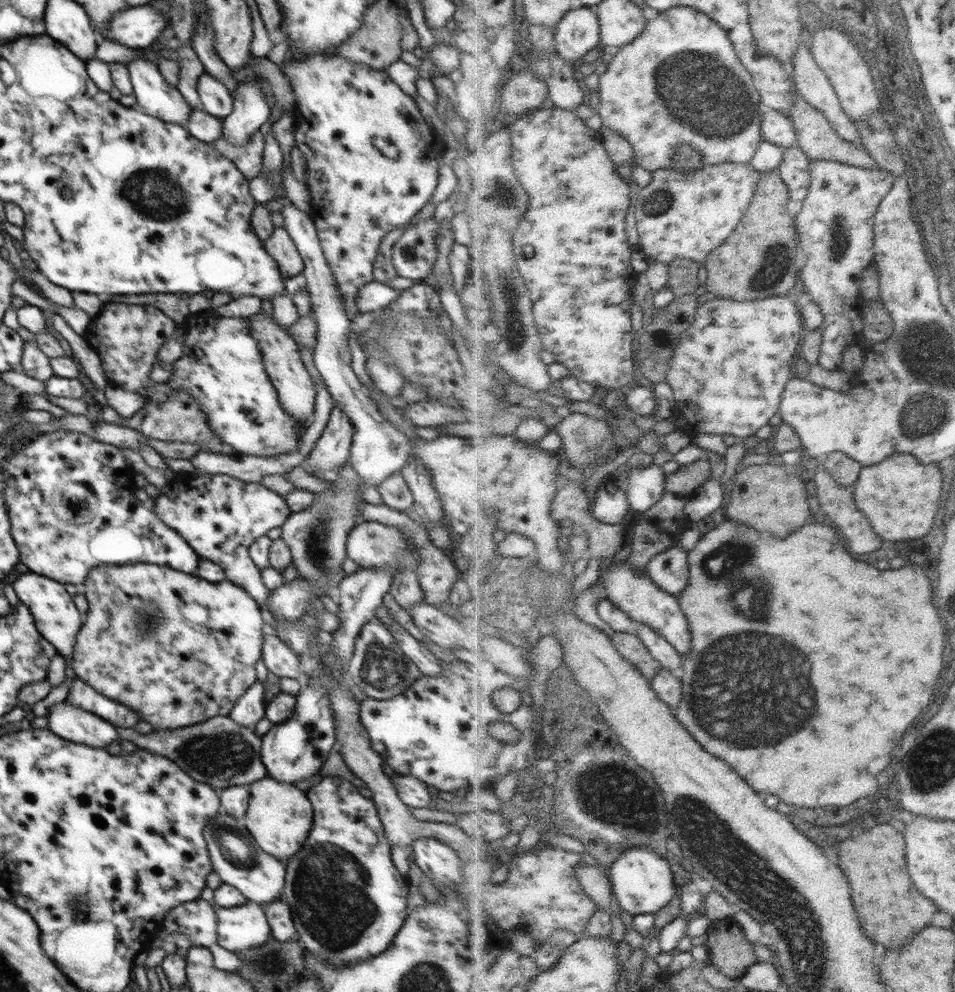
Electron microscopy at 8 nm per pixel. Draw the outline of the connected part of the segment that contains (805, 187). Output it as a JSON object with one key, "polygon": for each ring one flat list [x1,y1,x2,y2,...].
{"polygon":[[800,144,786,149,786,157,781,166,782,176,791,189,791,200,806,202,812,188,811,156]]}

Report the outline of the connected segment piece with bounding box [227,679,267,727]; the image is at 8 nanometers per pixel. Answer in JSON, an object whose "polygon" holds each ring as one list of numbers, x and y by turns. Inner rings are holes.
{"polygon":[[256,680,254,684,236,700,236,704,227,714,240,726,253,727,260,719,266,716,264,700,264,682]]}

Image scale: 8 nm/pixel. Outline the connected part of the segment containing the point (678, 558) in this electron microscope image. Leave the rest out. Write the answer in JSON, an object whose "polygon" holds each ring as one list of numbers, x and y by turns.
{"polygon":[[682,544,678,545,656,556,648,570,660,588,681,597,690,586,691,564,689,552,686,552]]}

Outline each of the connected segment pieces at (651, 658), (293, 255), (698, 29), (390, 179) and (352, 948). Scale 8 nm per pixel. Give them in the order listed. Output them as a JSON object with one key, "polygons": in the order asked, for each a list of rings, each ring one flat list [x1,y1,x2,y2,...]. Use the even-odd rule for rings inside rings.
{"polygons":[[[611,632,611,634,620,652,632,661,632,664,636,664,651,681,664,669,663,664,652,654,640,635,628,632]],[[276,227,272,235,263,242,263,246,268,255,276,262,283,278,300,276,304,271,302,257,284,227]],[[672,7,661,11,656,19,648,21,648,28,636,42,618,49,616,58,608,65,608,70,598,82,601,103,598,112,602,116,603,126,620,132,628,138,636,150,636,159,630,165,618,166,618,172,630,182,632,206,628,210,628,234,632,245,639,247,640,234,636,219,636,202,642,188,634,182,634,166,641,166,652,173,668,167,676,167,676,151,684,145,694,145,704,153,708,165,732,161,749,163,754,160,765,140,763,119,760,116,760,104,763,103,755,77,747,68,736,50,735,41,730,33,709,14,697,8],[610,106,626,106,622,110,610,112]],[[338,54,334,56,316,55,303,61,286,61,281,66,281,69,286,74,286,78,290,80,292,90,294,90,294,96,296,97,295,112,300,113,300,116,302,116,300,120,304,120,302,125,295,128,295,146,303,152,307,162,306,174,310,176,310,182,306,182,306,185,310,186,311,214,315,222,317,235,322,245,324,257,326,257,326,261,328,262,328,267,332,270,337,286,343,295,344,304,342,305,344,305,344,309,348,312,358,314,355,297,360,288,374,281,374,260,376,260,378,246,382,243,382,239,392,229,408,223,432,199,432,193,434,193,438,186,439,167,441,165,438,158,444,149,441,136,436,133,431,125,424,121,424,117,420,114,414,98,406,94,394,83,385,69,373,69,366,64,348,61]],[[328,776,305,791,313,807,313,827,300,850,284,863,286,882,281,896,292,911,304,950,328,958,334,967,346,967,348,962,379,955,391,946,407,916,409,882,394,866,390,840,384,835,375,803,362,796,359,787,344,776]]]}

